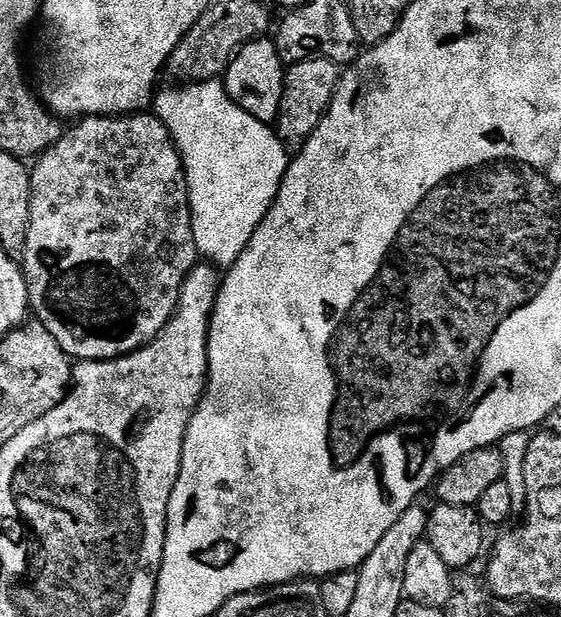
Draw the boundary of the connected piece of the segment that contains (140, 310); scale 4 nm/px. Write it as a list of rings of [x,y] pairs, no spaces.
[[[137,112],[123,116],[82,118],[76,126],[65,129],[64,135],[35,159],[32,171],[32,215],[28,233],[28,250],[22,259],[24,279],[28,285],[28,305],[35,321],[40,322],[58,340],[65,354],[80,362],[105,362],[111,358],[124,358],[144,346],[150,345],[164,333],[169,321],[180,307],[182,288],[188,273],[198,265],[194,244],[192,209],[188,199],[188,181],[178,148],[162,120],[152,112]]]

